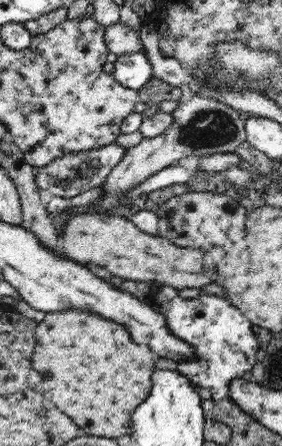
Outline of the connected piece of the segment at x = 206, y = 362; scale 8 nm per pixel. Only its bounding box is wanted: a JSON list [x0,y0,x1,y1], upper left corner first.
[146,285,258,402]

